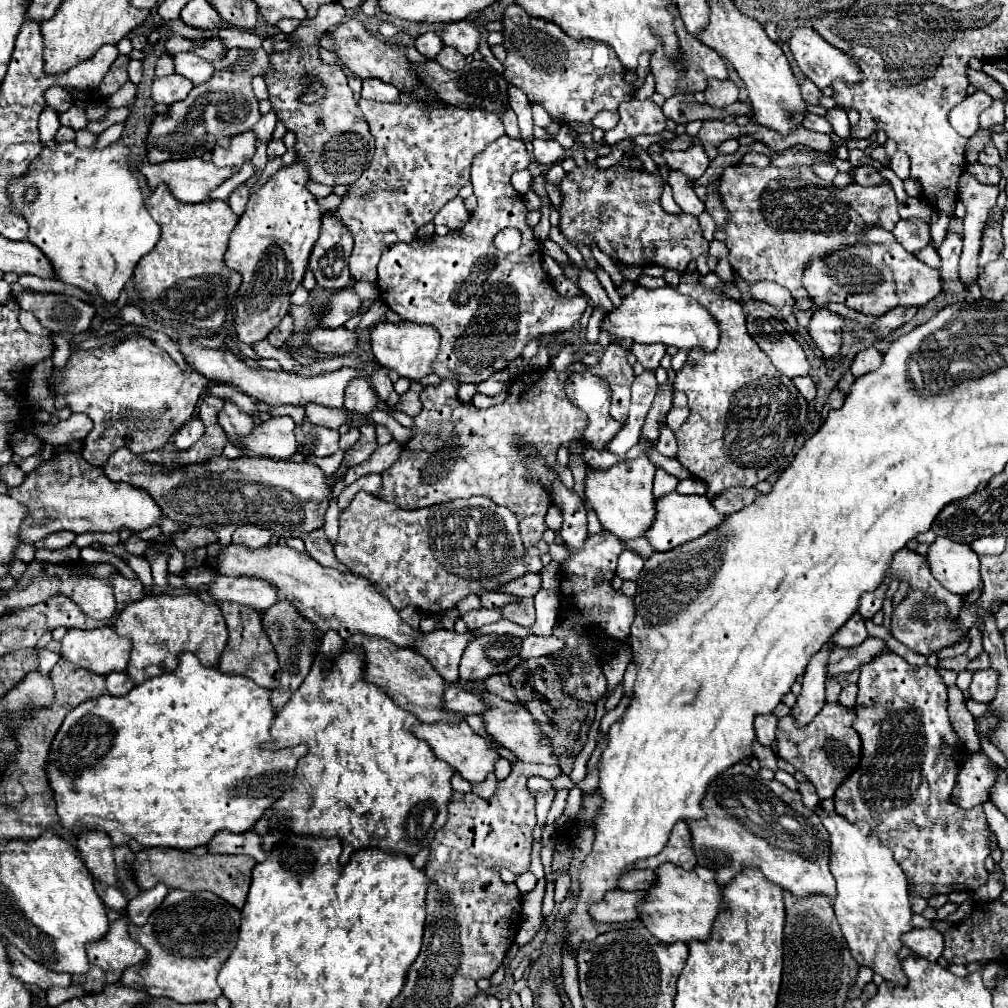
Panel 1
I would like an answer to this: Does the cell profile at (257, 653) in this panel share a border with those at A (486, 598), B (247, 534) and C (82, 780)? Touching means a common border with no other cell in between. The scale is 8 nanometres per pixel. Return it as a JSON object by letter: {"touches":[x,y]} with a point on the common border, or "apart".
{"A":"apart","B":"apart","C":{"touches":[246,677]}}

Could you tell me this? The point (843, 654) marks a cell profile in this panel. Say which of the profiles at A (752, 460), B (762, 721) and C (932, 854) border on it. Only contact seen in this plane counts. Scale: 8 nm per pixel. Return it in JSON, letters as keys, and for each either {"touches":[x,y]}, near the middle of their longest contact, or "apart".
{"A":"apart","B":"apart","C":{"touches":[873,658]}}

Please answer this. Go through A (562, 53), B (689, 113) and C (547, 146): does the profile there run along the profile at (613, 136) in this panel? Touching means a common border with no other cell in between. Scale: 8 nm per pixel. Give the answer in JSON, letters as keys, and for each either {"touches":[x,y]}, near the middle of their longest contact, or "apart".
{"A":{"touches":[622,102]},"B":{"touches":[663,113]},"C":"apart"}

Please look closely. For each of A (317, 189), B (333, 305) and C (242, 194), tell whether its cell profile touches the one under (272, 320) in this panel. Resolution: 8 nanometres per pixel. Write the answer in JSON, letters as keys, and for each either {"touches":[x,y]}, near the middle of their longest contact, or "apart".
{"A":{"touches":[309,190]},"B":"apart","C":{"touches":[245,206]}}

